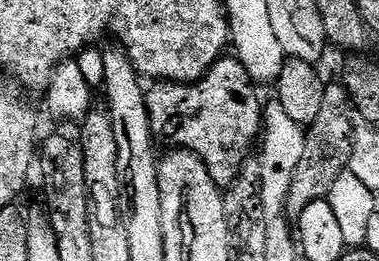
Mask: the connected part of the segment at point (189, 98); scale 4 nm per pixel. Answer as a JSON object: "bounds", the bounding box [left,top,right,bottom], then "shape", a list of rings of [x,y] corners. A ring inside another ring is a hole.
{"bounds":[144,55,262,187],"shape":[[[225,55],[212,64],[212,70],[200,81],[181,83],[179,81],[156,81],[153,89],[144,94],[150,115],[152,135],[157,142],[169,141],[169,146],[189,149],[198,154],[206,163],[214,183],[221,187],[235,185],[237,177],[249,164],[248,156],[252,153],[252,144],[257,144],[262,133],[262,100],[256,94],[257,82],[246,71],[246,67],[235,55]]]}

